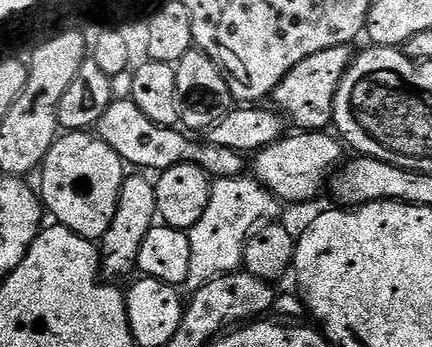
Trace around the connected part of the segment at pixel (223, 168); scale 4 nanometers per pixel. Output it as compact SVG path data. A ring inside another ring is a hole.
M115 99L110 102L108 111L100 115L96 126L96 136L127 166L135 165L135 170L150 171L156 169L163 171L176 167L178 164L194 164L200 166L211 178L219 177L240 177L243 176L242 161L243 154L232 151L228 147L216 147L201 140L193 141L193 136L187 135L181 128L168 125L157 125L136 107L136 103L129 99ZM188 136L188 137L185 137ZM202 144L202 145L201 145Z

